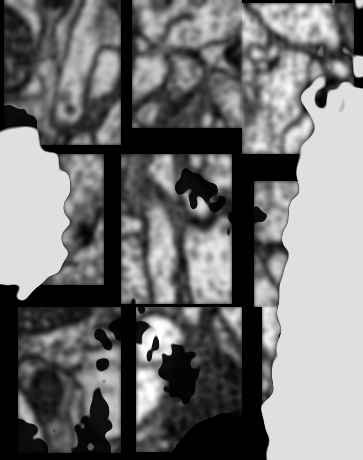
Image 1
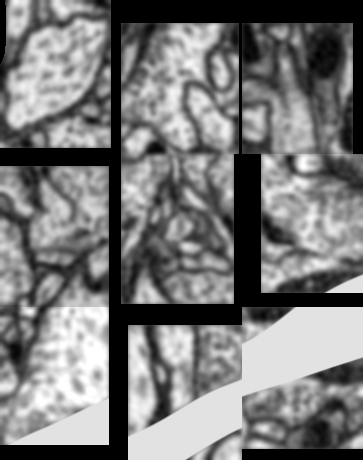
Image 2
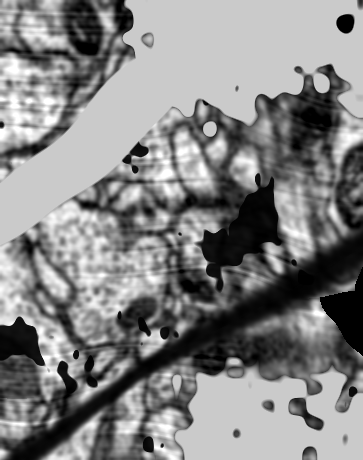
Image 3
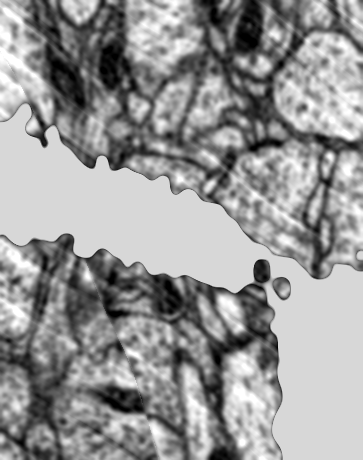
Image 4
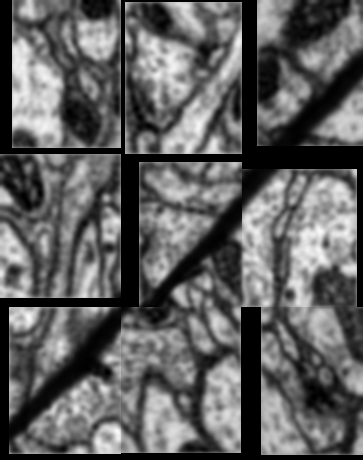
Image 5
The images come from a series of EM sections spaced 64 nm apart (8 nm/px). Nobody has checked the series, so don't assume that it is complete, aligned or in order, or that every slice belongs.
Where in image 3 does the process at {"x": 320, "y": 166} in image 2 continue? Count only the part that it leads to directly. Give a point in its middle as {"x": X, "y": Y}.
{"x": 271, "y": 250}

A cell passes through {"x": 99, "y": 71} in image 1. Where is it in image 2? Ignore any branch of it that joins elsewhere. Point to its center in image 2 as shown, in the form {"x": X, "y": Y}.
{"x": 248, "y": 123}

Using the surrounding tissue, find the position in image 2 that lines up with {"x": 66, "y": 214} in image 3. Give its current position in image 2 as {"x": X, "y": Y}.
{"x": 73, "y": 129}

